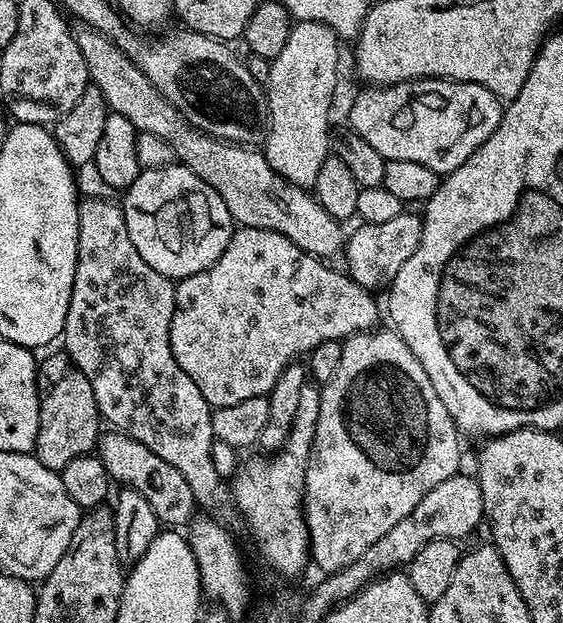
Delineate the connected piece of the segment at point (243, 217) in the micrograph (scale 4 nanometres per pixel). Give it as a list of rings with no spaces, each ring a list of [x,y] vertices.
[[[79,24],[73,35],[82,49],[82,61],[86,61],[91,86],[100,90],[109,112],[126,117],[126,121],[130,121],[139,133],[154,133],[154,137],[162,137],[162,141],[170,145],[173,156],[195,175],[202,177],[202,181],[206,181],[206,185],[210,185],[210,189],[226,201],[233,224],[282,233],[294,241],[298,249],[325,261],[345,250],[346,231],[340,228],[343,227],[341,220],[330,217],[311,190],[287,183],[281,175],[274,173],[263,150],[252,145],[223,143],[221,139],[192,127],[182,113],[178,113],[178,109],[174,109],[174,105],[170,105],[170,101],[154,89],[132,59],[104,34]]]

